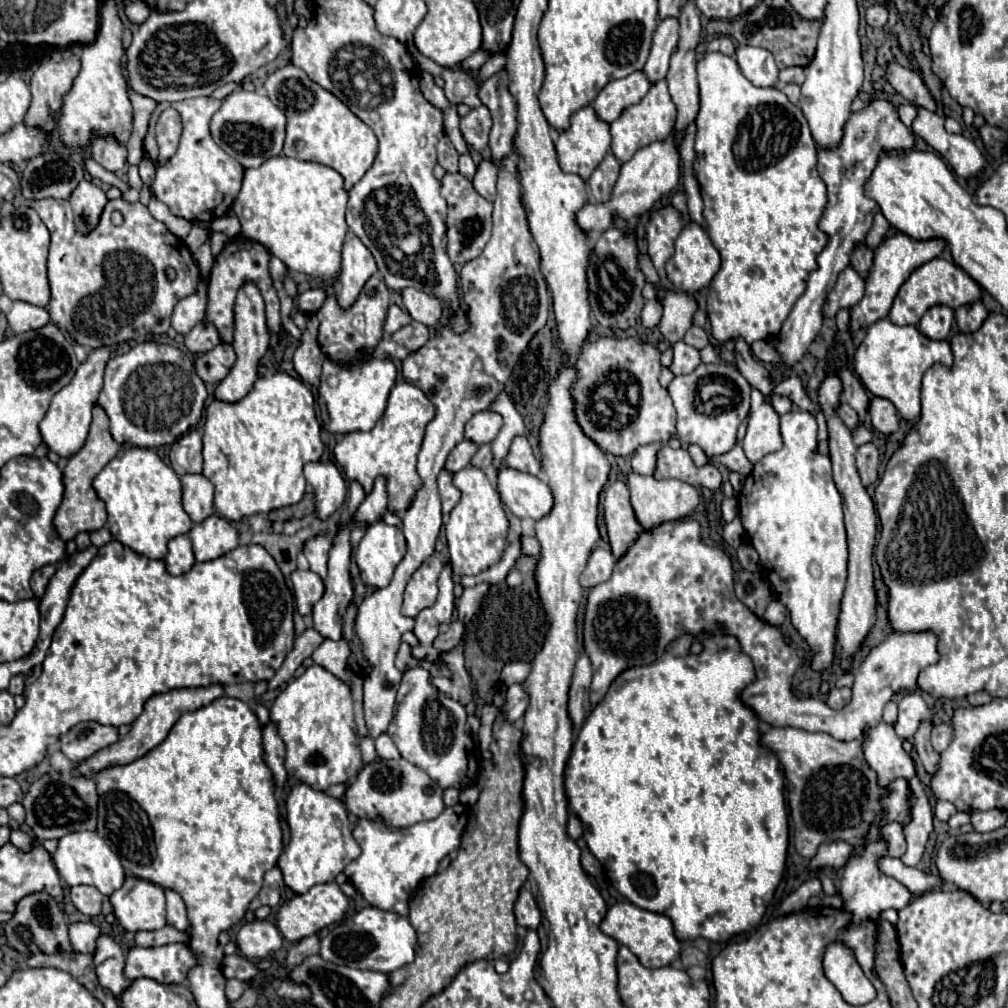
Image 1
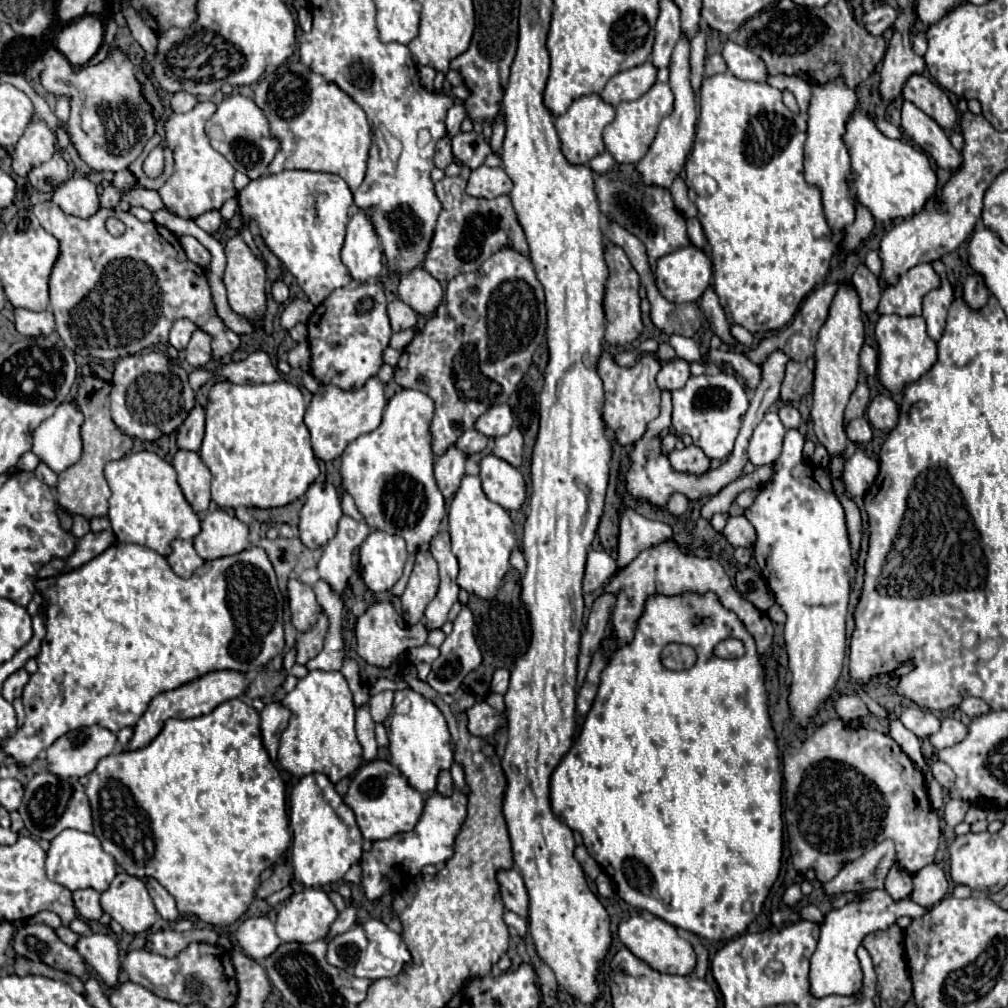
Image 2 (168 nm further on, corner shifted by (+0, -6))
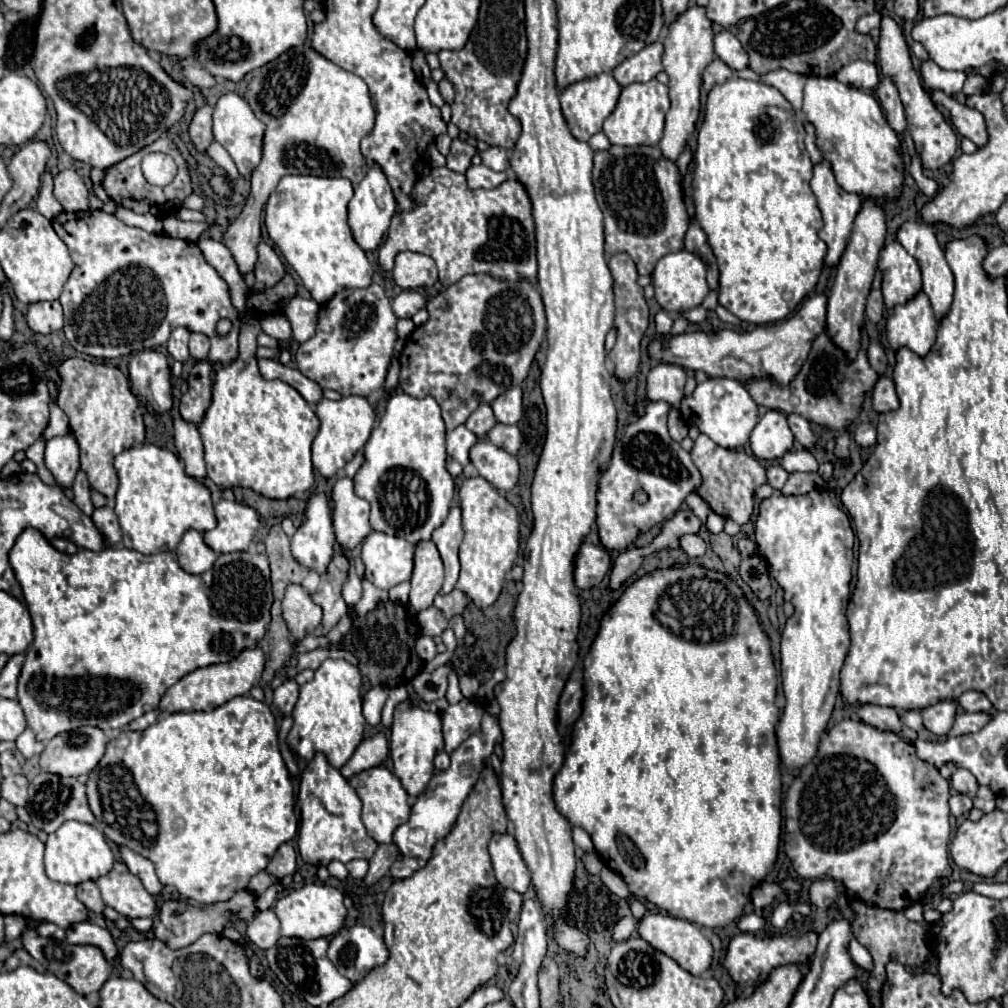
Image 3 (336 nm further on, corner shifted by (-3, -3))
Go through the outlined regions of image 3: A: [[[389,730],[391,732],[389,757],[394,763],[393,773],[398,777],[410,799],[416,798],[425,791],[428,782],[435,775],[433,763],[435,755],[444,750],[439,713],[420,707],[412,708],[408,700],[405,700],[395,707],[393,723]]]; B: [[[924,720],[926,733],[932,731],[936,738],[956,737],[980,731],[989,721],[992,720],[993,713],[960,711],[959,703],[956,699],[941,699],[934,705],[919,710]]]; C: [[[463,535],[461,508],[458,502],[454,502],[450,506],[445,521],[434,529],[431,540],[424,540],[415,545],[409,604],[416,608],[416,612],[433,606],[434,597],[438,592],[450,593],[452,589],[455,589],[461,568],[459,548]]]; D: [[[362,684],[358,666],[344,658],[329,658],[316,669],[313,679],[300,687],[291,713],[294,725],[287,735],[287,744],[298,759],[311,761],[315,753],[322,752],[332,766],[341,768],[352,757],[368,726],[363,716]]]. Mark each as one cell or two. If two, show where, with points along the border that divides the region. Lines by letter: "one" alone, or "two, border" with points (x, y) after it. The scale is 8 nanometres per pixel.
A: one
B: two, border (959, 711), (954, 715), (953, 724), (947, 732), (947, 736)
C: two, border (431, 539), (437, 548), (444, 569), (441, 591)
D: one

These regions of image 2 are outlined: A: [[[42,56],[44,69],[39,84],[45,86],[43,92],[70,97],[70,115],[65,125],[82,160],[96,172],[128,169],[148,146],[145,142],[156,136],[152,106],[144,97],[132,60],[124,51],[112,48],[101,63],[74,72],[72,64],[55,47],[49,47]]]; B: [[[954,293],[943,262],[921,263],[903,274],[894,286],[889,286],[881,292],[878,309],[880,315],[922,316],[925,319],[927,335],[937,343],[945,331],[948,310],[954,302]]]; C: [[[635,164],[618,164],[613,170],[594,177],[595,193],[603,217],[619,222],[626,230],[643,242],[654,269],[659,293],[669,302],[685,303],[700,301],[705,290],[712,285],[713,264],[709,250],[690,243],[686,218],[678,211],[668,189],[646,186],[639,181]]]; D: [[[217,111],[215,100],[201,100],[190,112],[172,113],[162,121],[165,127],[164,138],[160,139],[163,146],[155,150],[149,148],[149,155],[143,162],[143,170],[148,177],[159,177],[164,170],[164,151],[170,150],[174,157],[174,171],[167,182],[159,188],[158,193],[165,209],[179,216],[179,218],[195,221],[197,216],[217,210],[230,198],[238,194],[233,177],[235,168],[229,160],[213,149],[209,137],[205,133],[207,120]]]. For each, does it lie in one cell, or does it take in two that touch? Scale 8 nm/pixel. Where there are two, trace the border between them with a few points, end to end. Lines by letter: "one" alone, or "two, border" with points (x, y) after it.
A: one
B: two, border (932, 263), (932, 268), (940, 278), (940, 286), (933, 289), (922, 300), (922, 315)
C: two, border (690, 243), (663, 255), (656, 262), (655, 269)
D: one

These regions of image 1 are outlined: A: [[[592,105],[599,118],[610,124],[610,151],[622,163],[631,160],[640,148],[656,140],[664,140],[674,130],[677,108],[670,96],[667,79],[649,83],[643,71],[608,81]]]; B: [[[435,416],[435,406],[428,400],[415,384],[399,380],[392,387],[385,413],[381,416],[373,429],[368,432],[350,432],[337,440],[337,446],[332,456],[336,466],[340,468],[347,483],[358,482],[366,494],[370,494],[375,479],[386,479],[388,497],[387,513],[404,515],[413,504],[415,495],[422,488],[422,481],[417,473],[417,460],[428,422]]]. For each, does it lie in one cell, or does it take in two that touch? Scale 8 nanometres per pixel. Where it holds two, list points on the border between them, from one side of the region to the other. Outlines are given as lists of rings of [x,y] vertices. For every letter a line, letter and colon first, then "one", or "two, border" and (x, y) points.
A: two, border (652, 83), (638, 101), (629, 104), (610, 124)
B: one

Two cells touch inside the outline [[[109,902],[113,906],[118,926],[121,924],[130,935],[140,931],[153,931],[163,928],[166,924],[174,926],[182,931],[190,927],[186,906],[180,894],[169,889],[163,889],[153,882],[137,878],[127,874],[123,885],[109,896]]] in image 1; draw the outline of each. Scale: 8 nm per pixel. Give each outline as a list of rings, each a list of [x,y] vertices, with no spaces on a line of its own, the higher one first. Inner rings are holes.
[[[127,874],[123,885],[109,896],[118,926],[121,924],[130,935],[140,931],[153,931],[163,928],[166,923],[166,899],[164,889],[153,882]]]
[[[164,889],[166,899],[166,923],[182,931],[190,927],[186,906],[180,894],[169,889]]]

